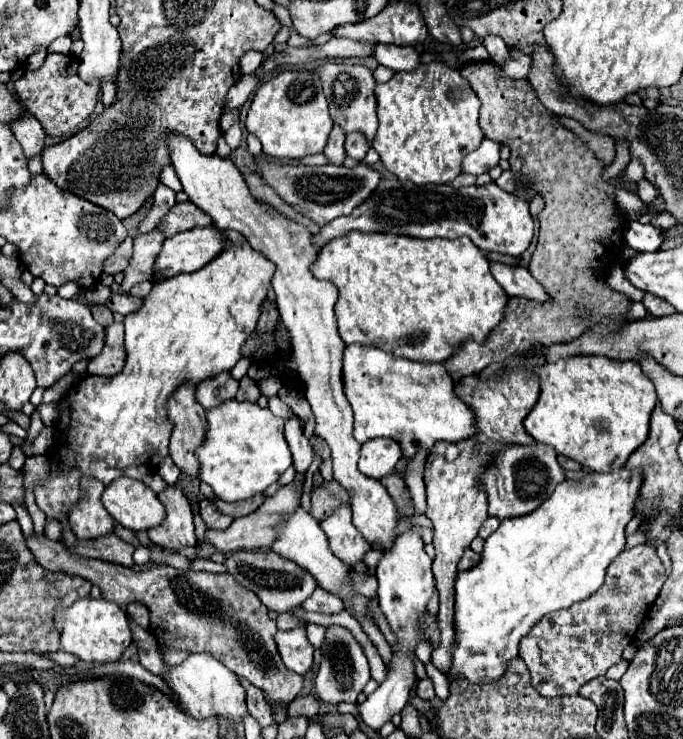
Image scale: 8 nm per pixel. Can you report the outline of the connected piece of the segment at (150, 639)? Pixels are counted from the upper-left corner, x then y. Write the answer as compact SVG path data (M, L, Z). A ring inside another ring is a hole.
M130 620L130 630L132 630L134 642L138 644L140 664L146 670L150 670L152 674L162 678L166 670L164 670L164 660L162 660L162 656L158 652L158 640L152 634L148 634L148 630L142 630L138 624L134 624L132 620Z

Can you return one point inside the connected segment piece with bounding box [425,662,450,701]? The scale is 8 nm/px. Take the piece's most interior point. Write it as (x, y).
(440, 681)

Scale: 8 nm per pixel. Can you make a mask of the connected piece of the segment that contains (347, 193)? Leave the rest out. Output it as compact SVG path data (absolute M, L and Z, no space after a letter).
M248 134L246 136L248 152L256 160L256 174L264 178L268 186L274 188L274 192L296 212L304 214L318 226L326 226L334 218L348 216L364 198L372 194L372 190L378 186L382 176L372 170L366 164L358 164L356 168L346 168L346 166L304 166L304 164L292 164L292 162L280 162L280 160L266 160L260 142Z

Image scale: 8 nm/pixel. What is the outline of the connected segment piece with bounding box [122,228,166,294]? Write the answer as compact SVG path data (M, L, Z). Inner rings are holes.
M154 229L146 236L140 236L134 240L134 256L124 270L124 282L122 282L122 294L128 294L128 290L144 280L152 280L154 276L154 260L162 248L165 235L159 229Z

